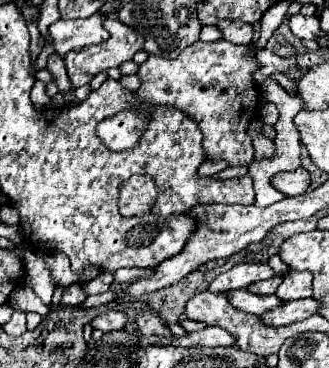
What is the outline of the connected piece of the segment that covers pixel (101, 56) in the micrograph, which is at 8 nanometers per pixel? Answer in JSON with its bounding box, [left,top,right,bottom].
[64,18,144,86]

